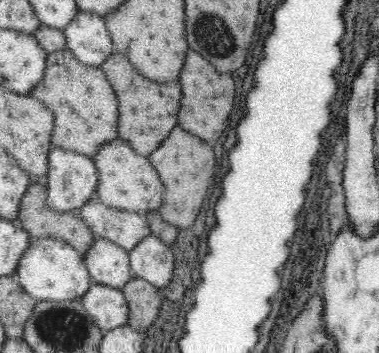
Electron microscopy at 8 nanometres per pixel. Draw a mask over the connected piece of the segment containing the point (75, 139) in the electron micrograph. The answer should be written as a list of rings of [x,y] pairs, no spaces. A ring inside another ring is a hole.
[[[68,48],[49,51],[46,63],[43,78],[32,87],[29,95],[40,100],[53,112],[52,146],[92,157],[104,143],[117,138],[115,126],[119,120],[118,105],[115,104],[111,83],[103,69],[79,62]]]

